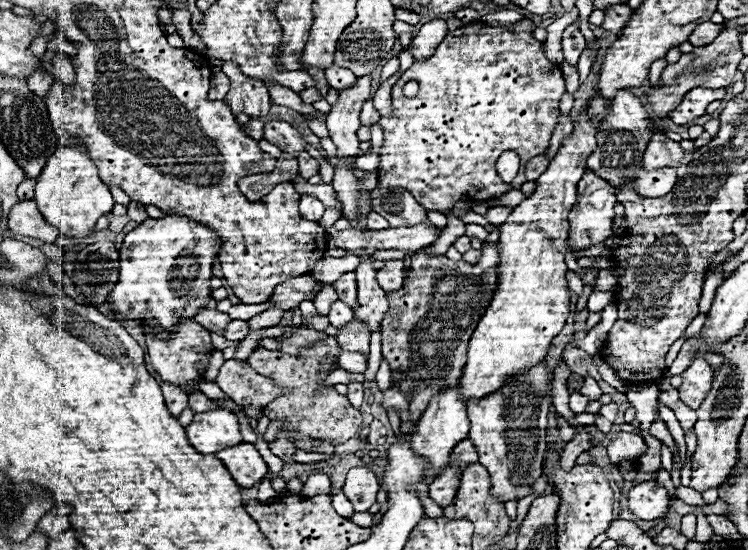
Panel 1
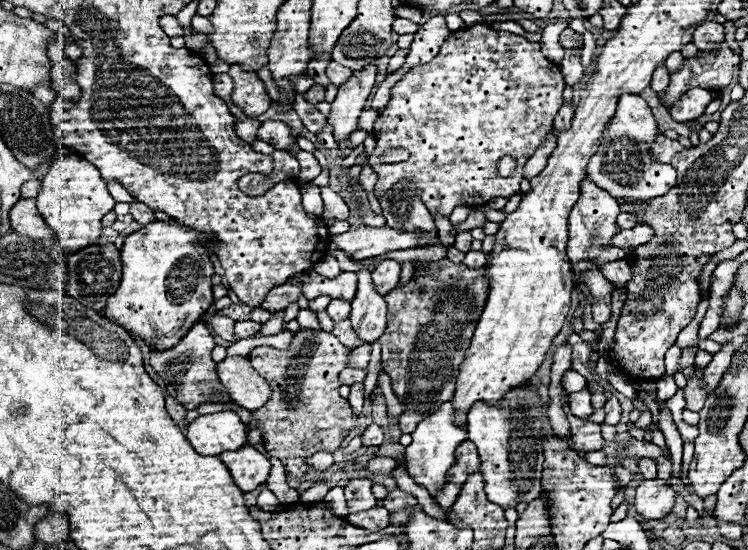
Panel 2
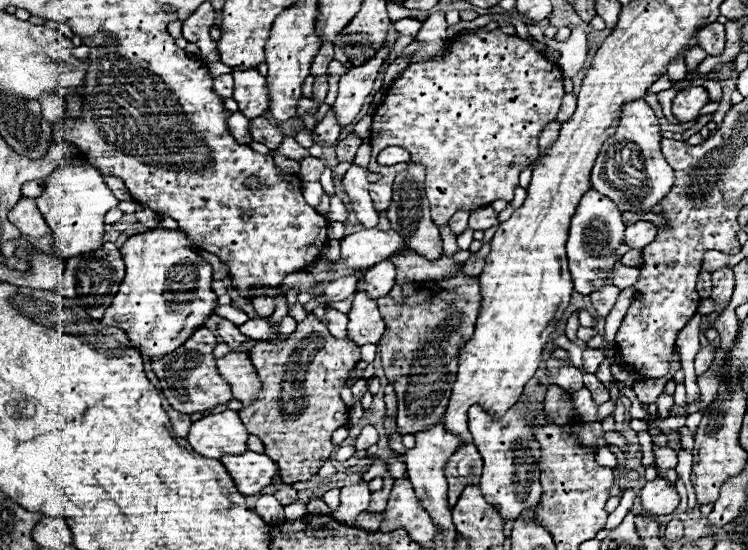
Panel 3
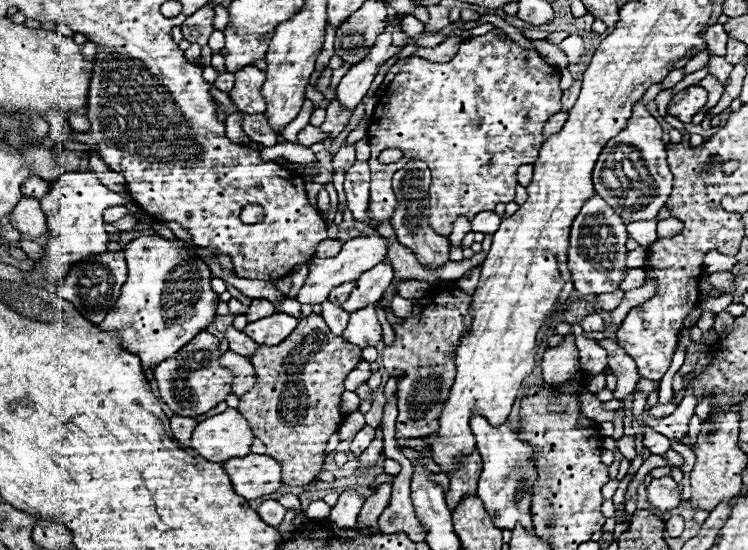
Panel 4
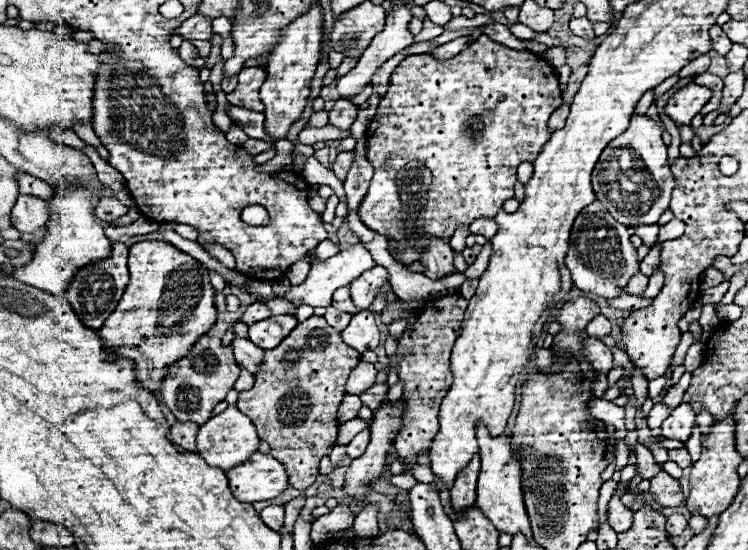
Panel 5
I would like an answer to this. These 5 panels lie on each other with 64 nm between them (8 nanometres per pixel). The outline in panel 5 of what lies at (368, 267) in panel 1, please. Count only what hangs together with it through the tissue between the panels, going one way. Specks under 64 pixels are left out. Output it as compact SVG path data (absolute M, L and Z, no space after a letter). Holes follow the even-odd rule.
M362 310L354 314L348 328L342 332L342 338L348 346L358 348L360 352L374 350L380 340L380 332L374 322L374 314L370 310Z

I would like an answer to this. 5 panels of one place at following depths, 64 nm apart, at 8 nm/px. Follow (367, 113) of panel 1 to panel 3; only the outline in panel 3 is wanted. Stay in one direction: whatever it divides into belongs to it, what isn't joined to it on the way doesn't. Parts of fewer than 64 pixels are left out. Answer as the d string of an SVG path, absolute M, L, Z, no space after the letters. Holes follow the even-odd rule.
M372 115L364 116L357 124L354 126L354 134L362 139L370 137L371 134L371 124Z

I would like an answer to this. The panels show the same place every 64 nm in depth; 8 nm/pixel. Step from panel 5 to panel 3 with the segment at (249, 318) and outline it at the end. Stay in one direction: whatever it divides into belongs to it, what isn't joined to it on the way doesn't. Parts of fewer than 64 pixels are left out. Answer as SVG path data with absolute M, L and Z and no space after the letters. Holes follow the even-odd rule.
M258 296L258 298L254 298L252 306L260 318L268 318L276 308L276 296Z

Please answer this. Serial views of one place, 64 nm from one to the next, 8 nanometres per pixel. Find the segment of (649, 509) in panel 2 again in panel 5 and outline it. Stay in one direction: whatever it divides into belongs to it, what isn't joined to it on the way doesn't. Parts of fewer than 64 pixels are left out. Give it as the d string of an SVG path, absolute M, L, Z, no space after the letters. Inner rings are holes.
M660 472L658 476L654 476L650 480L650 490L648 492L652 494L654 502L662 508L676 508L676 506L682 506L682 502L684 502L680 482L674 480L666 472Z

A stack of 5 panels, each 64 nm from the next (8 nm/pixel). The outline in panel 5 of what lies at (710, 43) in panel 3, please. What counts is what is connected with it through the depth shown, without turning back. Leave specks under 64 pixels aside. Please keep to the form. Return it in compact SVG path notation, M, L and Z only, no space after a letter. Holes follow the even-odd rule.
M714 24L710 28L710 38L712 38L712 50L716 50L720 56L726 56L730 46L732 46L732 42L730 42L730 38L724 34L724 30L718 24Z

